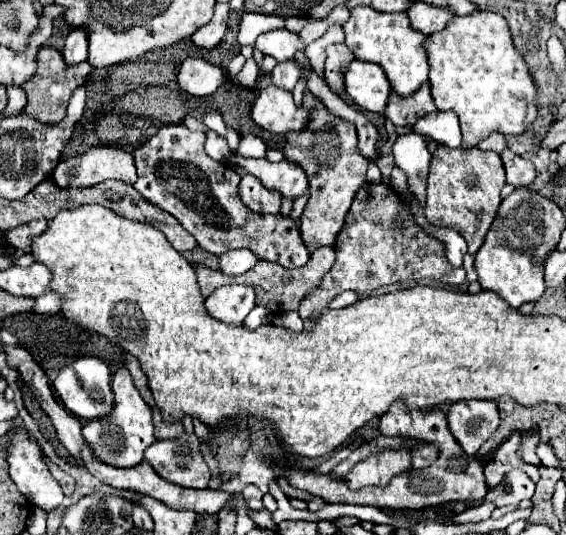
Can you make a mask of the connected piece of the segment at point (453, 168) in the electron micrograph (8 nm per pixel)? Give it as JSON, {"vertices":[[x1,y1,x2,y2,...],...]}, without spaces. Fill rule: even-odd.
{"vertices":[[439,145,431,157,429,177,427,177,427,207,425,217,431,225,449,227,463,235,469,245,469,253,475,255,485,235,495,221,497,209,501,205,501,189,505,185,505,167,501,155,495,151,481,149,451,149,447,145]]}

